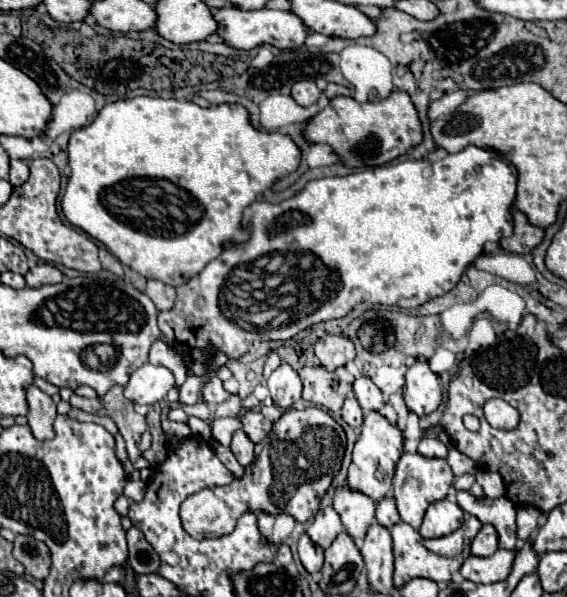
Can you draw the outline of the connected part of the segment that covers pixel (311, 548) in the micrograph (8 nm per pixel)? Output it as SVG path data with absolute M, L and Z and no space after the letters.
M307 533L301 535L297 553L299 553L299 559L301 559L305 571L309 571L309 573L317 573L317 571L323 567L323 549L317 547L317 545L309 539Z

